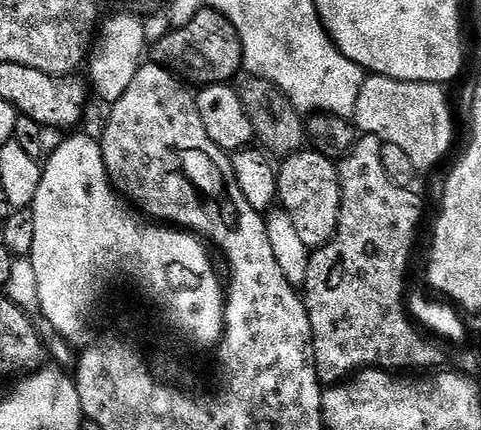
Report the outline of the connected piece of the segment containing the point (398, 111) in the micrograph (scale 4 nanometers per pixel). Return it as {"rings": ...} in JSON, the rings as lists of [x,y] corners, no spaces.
{"rings":[[[370,75],[360,89],[352,120],[363,134],[404,147],[415,170],[430,169],[441,163],[442,156],[454,141],[454,113],[450,110],[446,92],[441,85]]]}

